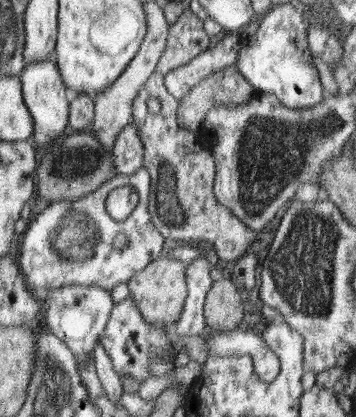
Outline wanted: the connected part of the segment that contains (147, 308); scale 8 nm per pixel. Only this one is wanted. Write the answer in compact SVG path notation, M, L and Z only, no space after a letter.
M169 253L168 256L161 255L154 259L146 269L142 269L127 282L129 296L136 302L142 318L148 324L159 326L160 324L176 324L178 322L188 294L186 269L186 263L175 259Z

